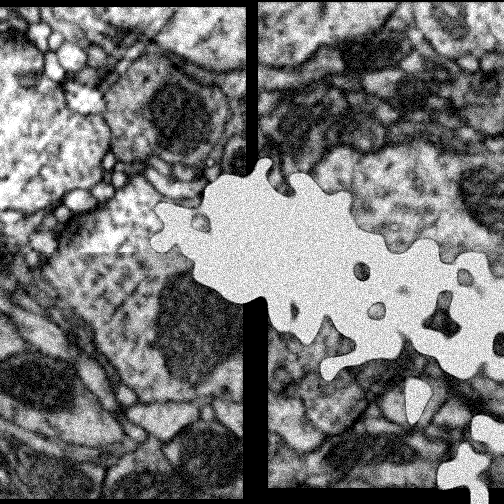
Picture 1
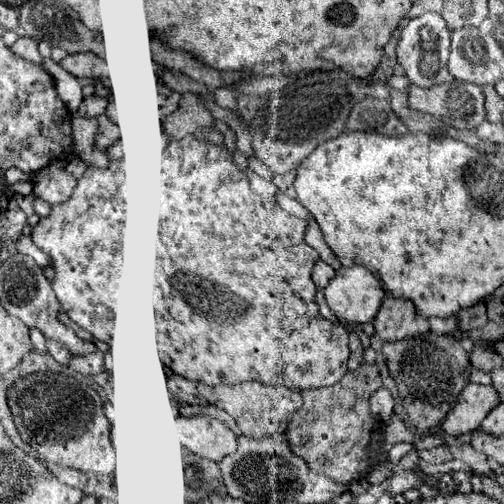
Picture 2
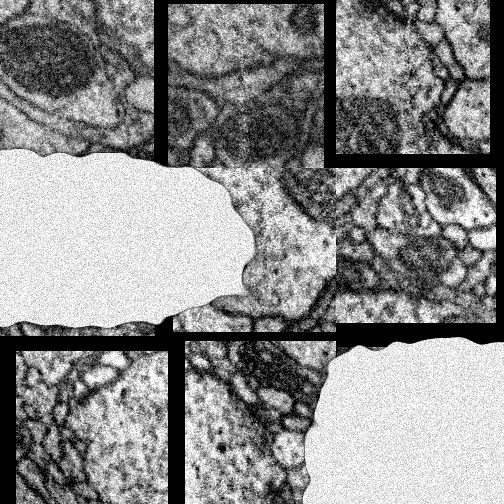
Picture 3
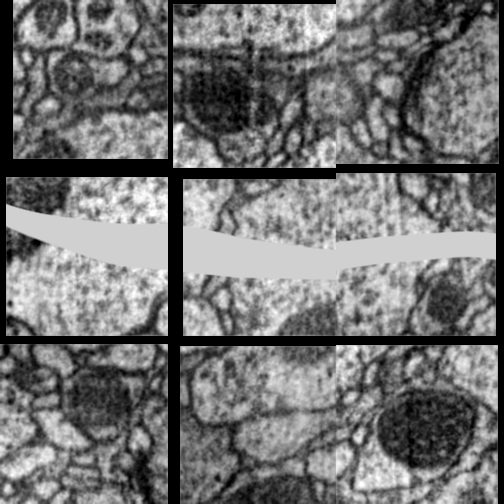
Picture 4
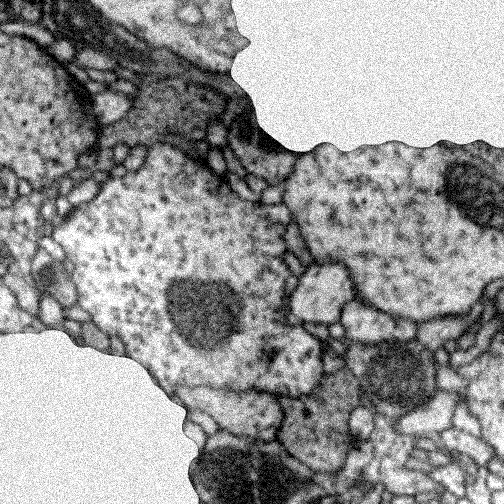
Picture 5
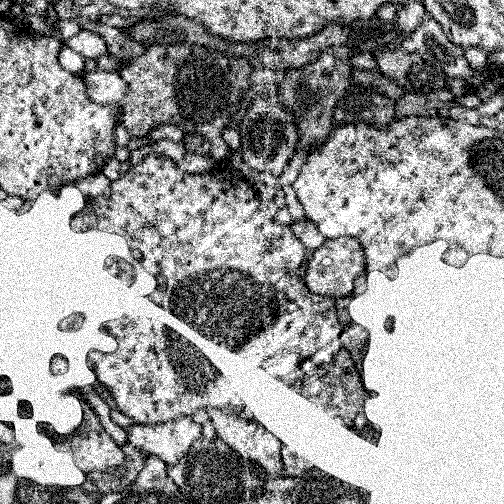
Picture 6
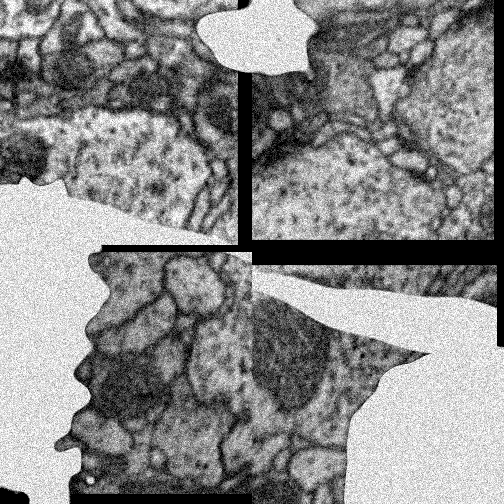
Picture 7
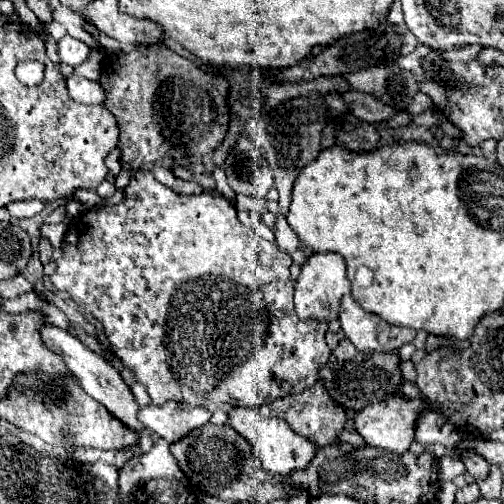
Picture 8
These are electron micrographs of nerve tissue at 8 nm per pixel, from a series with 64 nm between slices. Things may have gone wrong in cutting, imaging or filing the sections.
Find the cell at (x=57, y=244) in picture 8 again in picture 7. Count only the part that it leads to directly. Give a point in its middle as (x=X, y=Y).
(x=452, y=193)

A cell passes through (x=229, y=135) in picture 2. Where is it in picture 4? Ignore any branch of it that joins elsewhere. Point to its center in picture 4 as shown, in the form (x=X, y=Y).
(x=293, y=140)

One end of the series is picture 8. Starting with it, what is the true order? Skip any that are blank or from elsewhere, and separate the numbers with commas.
8, 1, 6, 7, 3, 5, 4, 2

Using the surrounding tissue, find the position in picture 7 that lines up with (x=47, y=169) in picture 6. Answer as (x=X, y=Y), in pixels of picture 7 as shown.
(x=452, y=146)

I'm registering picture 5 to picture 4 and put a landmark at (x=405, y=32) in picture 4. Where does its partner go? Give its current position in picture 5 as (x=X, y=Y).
(x=94, y=55)

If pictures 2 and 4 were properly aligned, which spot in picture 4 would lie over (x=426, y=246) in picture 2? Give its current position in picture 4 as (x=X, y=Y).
(x=103, y=280)

